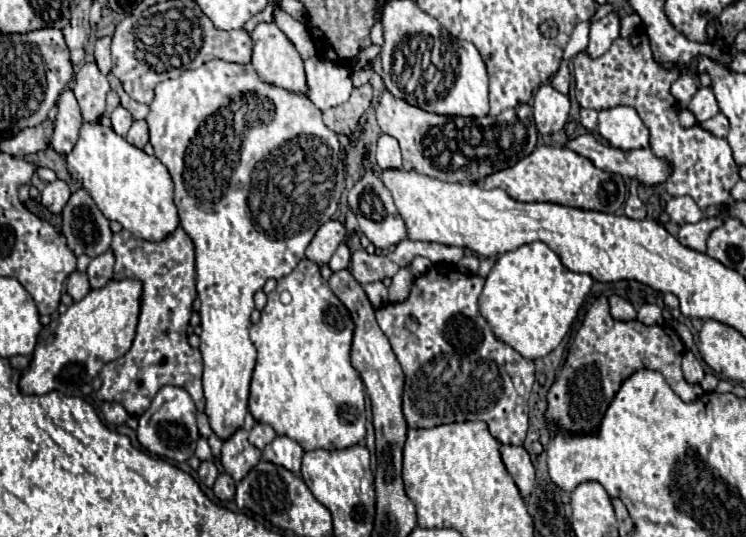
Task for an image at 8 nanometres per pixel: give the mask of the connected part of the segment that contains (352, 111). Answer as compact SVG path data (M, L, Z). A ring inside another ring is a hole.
M366 84L362 88L354 88L348 102L326 110L322 114L322 120L336 134L350 136L358 128L358 120L368 110L370 100L372 100L372 86L370 84Z

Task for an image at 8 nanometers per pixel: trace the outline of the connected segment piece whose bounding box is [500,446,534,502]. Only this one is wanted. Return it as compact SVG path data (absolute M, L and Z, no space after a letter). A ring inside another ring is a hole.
M502 446L500 452L506 470L514 478L522 498L528 502L528 494L532 492L534 486L534 466L530 462L528 452L522 446Z

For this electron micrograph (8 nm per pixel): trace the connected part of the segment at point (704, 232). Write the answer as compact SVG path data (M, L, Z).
M708 216L708 218L702 218L700 222L696 224L684 224L680 226L680 232L678 232L678 240L692 248L692 250L698 250L698 252L706 252L706 240L708 240L708 234L712 230L716 230L718 226L722 226L724 220L718 218L718 216Z

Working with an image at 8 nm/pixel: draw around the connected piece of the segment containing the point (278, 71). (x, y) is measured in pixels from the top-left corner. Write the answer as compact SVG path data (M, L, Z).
M258 24L252 32L254 42L254 54L252 54L252 66L256 68L262 82L268 82L272 86L280 86L284 90L296 92L296 94L308 94L308 84L304 76L304 62L300 54L296 52L294 44L286 38L286 34L276 24Z

